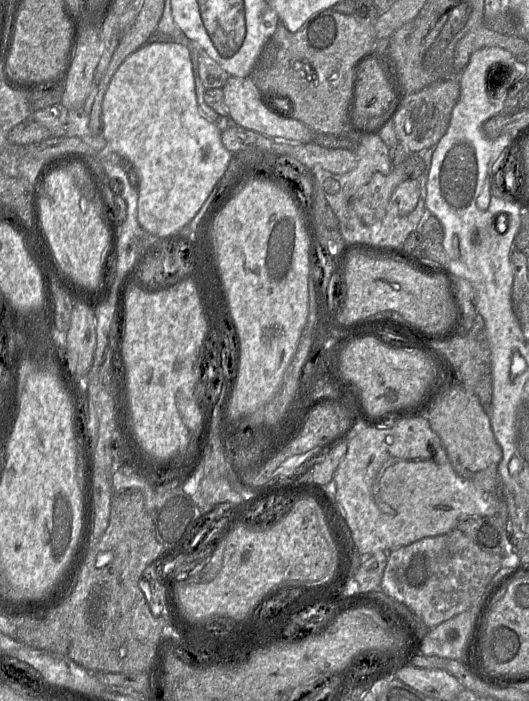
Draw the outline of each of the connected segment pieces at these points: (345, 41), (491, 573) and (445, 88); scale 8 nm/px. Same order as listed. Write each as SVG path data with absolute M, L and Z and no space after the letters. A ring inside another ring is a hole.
M329 8L313 14L295 33L280 22L264 46L249 78L261 92L261 102L289 112L315 134L345 133L352 67L376 46L373 22Z
M455 528L449 533L425 537L390 551L381 580L381 591L389 598L406 605L430 629L477 604L500 569L501 556L481 550L470 538Z
M457 77L435 82L418 92L407 94L393 121L399 143L409 152L422 152L435 147L447 131L459 96L460 85Z

